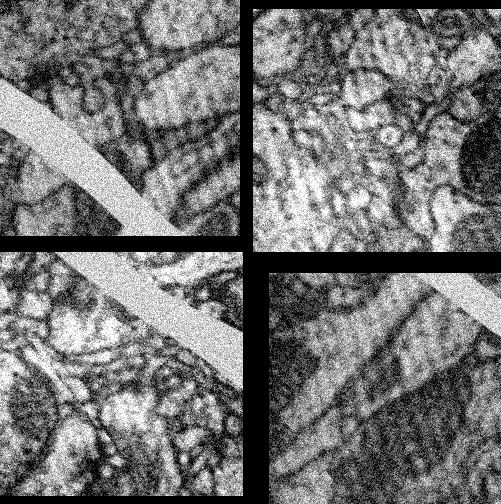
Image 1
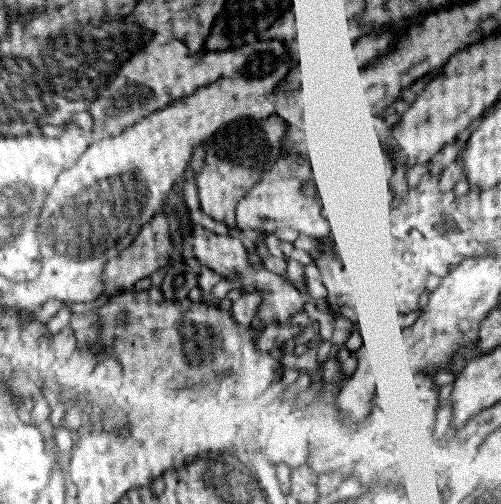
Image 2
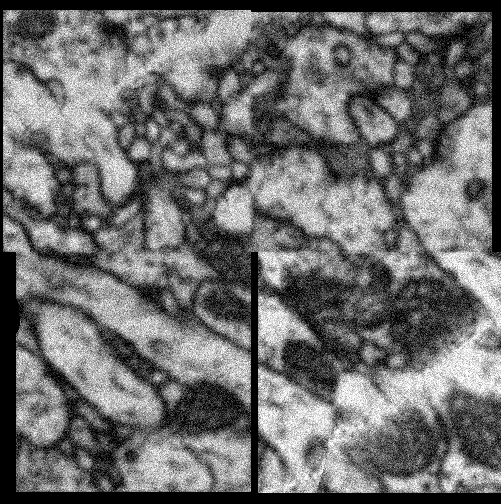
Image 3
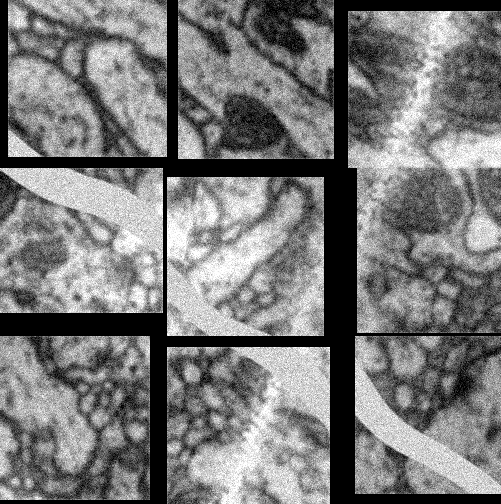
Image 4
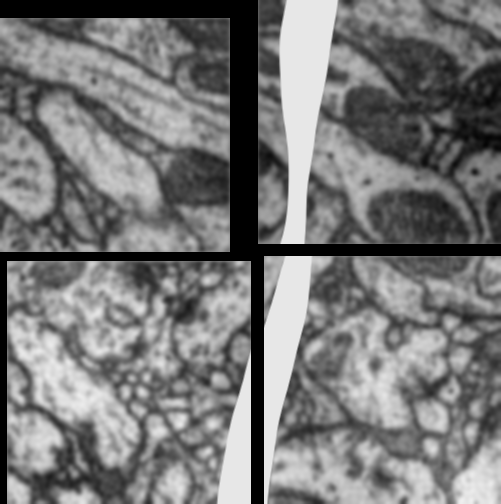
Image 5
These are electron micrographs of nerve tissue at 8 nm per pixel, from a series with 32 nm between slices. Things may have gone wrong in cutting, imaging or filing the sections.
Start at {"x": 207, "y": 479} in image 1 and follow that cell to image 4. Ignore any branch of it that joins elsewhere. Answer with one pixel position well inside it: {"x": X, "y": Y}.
{"x": 260, "y": 281}

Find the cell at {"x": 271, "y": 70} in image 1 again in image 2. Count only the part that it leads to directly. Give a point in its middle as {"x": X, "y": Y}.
{"x": 163, "y": 434}

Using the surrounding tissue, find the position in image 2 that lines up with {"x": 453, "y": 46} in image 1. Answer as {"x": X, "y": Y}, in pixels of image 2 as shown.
{"x": 154, "y": 276}

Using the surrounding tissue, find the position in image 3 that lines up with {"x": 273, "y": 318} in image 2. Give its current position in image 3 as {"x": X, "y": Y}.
{"x": 198, "y": 91}

